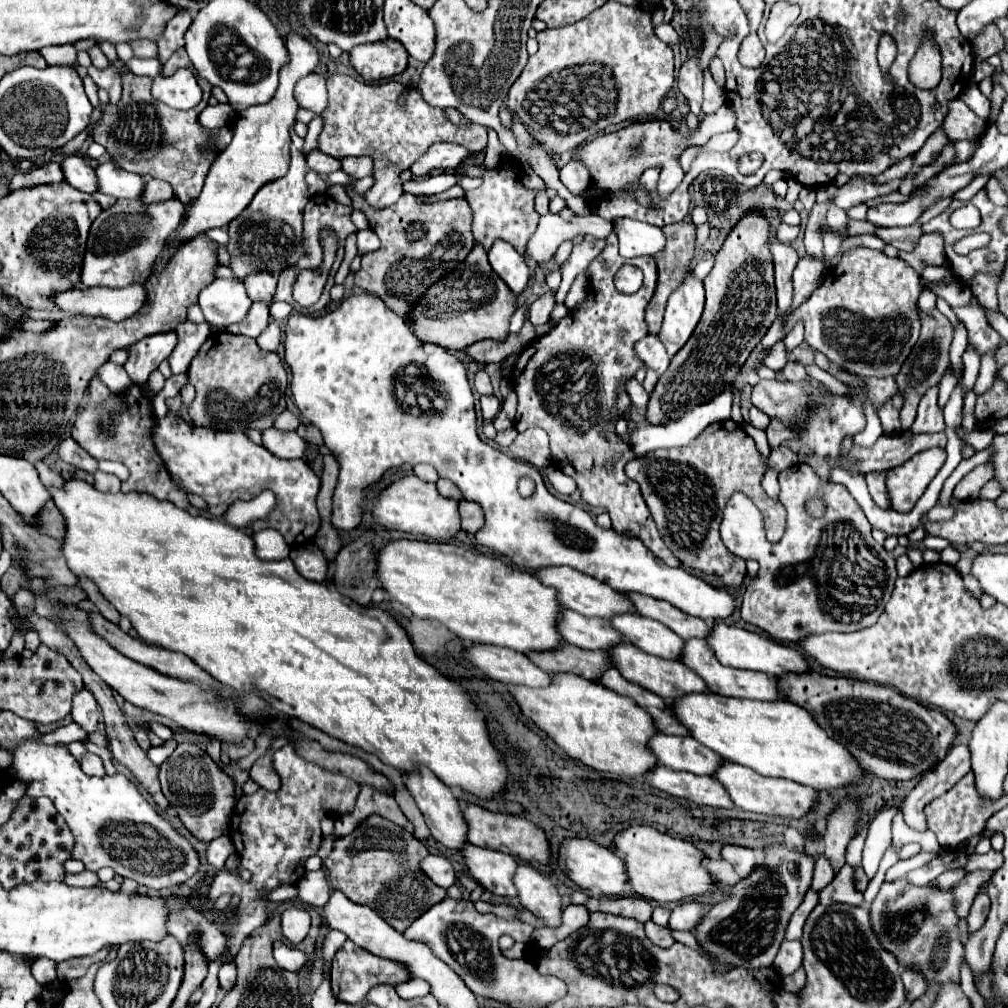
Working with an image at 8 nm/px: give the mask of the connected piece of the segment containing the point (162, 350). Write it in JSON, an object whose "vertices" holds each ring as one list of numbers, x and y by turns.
{"vertices":[[155,333,139,343,133,343,127,347,127,361,125,361,125,371,135,383,145,383,149,379,149,373,159,367,163,359,167,359,177,343,175,333]]}

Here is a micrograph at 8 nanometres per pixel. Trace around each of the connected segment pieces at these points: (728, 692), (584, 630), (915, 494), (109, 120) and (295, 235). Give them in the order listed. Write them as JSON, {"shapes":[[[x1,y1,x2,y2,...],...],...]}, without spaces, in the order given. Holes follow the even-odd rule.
{"shapes":[[[691,637,685,641,683,651,679,655,679,661,685,667,691,667,699,677,703,677,703,681,707,683,707,689,725,697,739,697,739,699,761,699,761,701,775,701,781,699,779,691,777,691,777,677,769,677,757,671,747,671,747,669,733,669,733,667,725,667,721,665,713,651,707,647,707,643,703,643,703,639]],[[563,609,557,621,557,631,565,643,583,647,583,649,607,649,623,641,623,637,611,627,607,619,585,617,577,611]],[[931,447,913,455,903,465,887,473,887,489,895,511,911,511,917,499,925,493,931,479,943,467,947,453,943,447]],[[115,61,115,65,121,69,123,77,123,97,113,111,103,111,103,123,95,129,93,137,99,145,103,145,111,157,127,171,133,173,149,173,151,177,169,181,173,185,175,197,181,199,185,205,197,199,197,195,203,189,205,175,209,171,213,151,223,151,227,143,231,143,233,137,233,127,223,127,223,129,203,129,197,123,197,115,207,107,207,99,211,93,211,85,205,79,199,79,199,87,203,89,203,99,197,107,187,109,187,111,177,111,167,107,165,103,159,103,151,95,151,79,149,77,139,77,131,73,121,61],[133,105,147,105,153,111,125,111,131,109],[203,151,209,151,209,155,201,155]],[[295,151,291,153,291,165,285,177,265,183,253,197,253,201,245,207,245,211,229,223,229,253,231,253,231,269,237,279,243,279,251,271,271,271,279,273,283,267,295,265,299,255,303,253,299,241,303,231,303,207,309,201,309,187,305,183,307,173,305,155]]]}

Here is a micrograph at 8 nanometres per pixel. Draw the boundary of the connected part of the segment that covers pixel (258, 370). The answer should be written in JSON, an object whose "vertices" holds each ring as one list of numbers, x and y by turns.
{"vertices":[[225,331,211,335,193,357,187,375,197,391,189,405,189,417,195,425,225,431,243,431,245,427,263,431,285,409,287,371,283,361,277,353,263,351,251,337]]}

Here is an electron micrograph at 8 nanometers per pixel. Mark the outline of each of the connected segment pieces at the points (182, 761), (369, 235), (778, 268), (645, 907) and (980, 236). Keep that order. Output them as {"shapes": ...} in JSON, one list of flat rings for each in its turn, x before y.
{"shapes":[[[193,743,177,745,177,751,173,751,173,755,159,767,159,781,163,795,177,811,183,825,197,839,209,843,221,835,229,835,227,823,235,807,233,781,217,767,217,763,203,749]],[[371,229,359,231,357,233,357,249,359,249,361,255,377,251,379,249,379,237,375,235,375,231,371,231]],[[771,241,771,253,775,263,775,287,777,287,777,307,779,313,791,309,793,303,793,269,797,263,797,253,791,245]],[[589,897,585,907,589,911,605,911,623,917,635,917,641,923,651,919,653,905,641,897]],[[975,233,955,242,953,247,959,255,967,255,975,249,986,247,990,240,990,236,986,233]]]}

